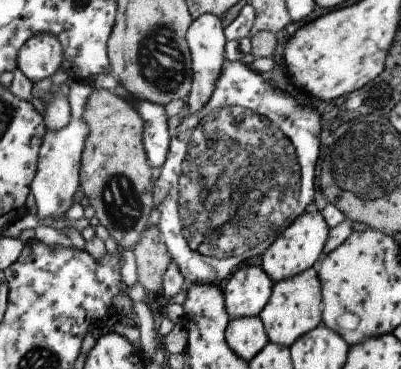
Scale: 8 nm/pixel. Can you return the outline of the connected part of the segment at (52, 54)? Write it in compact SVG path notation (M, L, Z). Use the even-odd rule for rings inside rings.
M32 34L16 52L16 65L31 83L53 75L62 64L60 42L52 34Z

